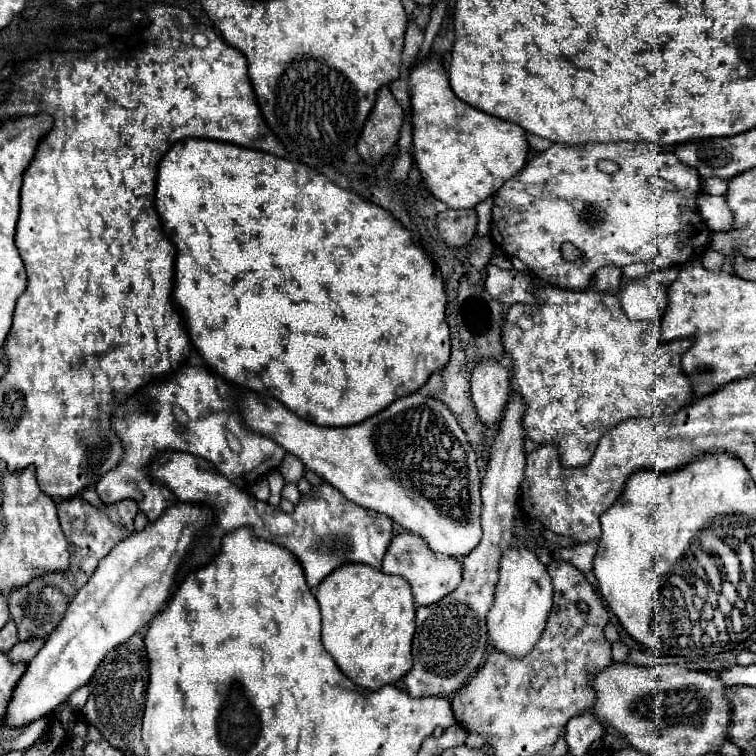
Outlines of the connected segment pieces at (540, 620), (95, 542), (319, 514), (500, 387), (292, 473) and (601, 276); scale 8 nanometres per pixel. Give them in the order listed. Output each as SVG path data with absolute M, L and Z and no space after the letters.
M507 548L499 560L499 582L495 588L495 602L487 614L487 634L495 650L509 658L527 656L545 630L551 612L551 576L539 558L527 548Z
M71 498L71 500L61 500L57 504L57 512L59 512L63 534L69 542L71 566L67 572L53 572L35 578L27 586L17 588L7 596L9 612L13 622L17 624L17 632L21 640L47 638L51 630L55 630L55 626L61 622L65 614L67 602L71 602L71 598L75 598L79 588L91 578L97 562L105 558L117 542L133 534L133 518L139 512L139 508L133 500L123 500L113 506L105 506L103 510L97 510L83 498Z
M165 452L153 462L149 472L155 480L175 490L177 500L187 504L211 506L211 510L215 510L215 530L207 534L207 542L199 542L199 546L195 546L195 550L187 554L187 562L183 562L183 568L201 568L219 552L221 538L225 534L249 526L253 536L263 540L271 538L269 542L287 548L305 570L305 580L309 588L315 588L323 578L327 578L327 574L331 574L345 562L359 562L381 568L381 560L393 538L391 518L353 504L351 500L343 498L339 490L329 486L329 482L313 486L311 494L301 494L301 500L295 504L295 512L285 514L281 508L273 508L267 502L261 502L241 492L237 486L227 482L227 478L223 478L215 470L215 466L211 466L211 462L195 458L191 454Z
M487 358L487 362L479 362L471 372L471 398L481 422L487 426L501 422L509 386L509 372L495 360Z
M289 452L285 454L285 458L283 458L279 470L281 470L285 482L293 482L293 484L297 484L297 480L303 478L303 464L301 464L301 460L299 460L297 456L289 454Z
M603 266L603 270L597 270L595 288L599 292L617 294L621 290L621 268L619 266Z

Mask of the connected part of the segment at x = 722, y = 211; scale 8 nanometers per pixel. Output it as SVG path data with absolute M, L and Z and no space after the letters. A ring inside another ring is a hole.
M705 192L699 194L699 212L713 232L729 232L729 226L733 226L733 214L723 196L711 196Z

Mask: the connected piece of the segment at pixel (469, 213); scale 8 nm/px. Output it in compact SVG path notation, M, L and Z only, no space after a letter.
M445 210L437 216L439 238L449 246L463 246L475 236L477 214L475 210Z

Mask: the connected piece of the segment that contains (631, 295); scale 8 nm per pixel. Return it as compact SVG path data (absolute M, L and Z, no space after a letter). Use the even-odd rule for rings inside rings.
M637 278L619 292L619 302L629 320L661 322L667 308L667 286L651 278Z

